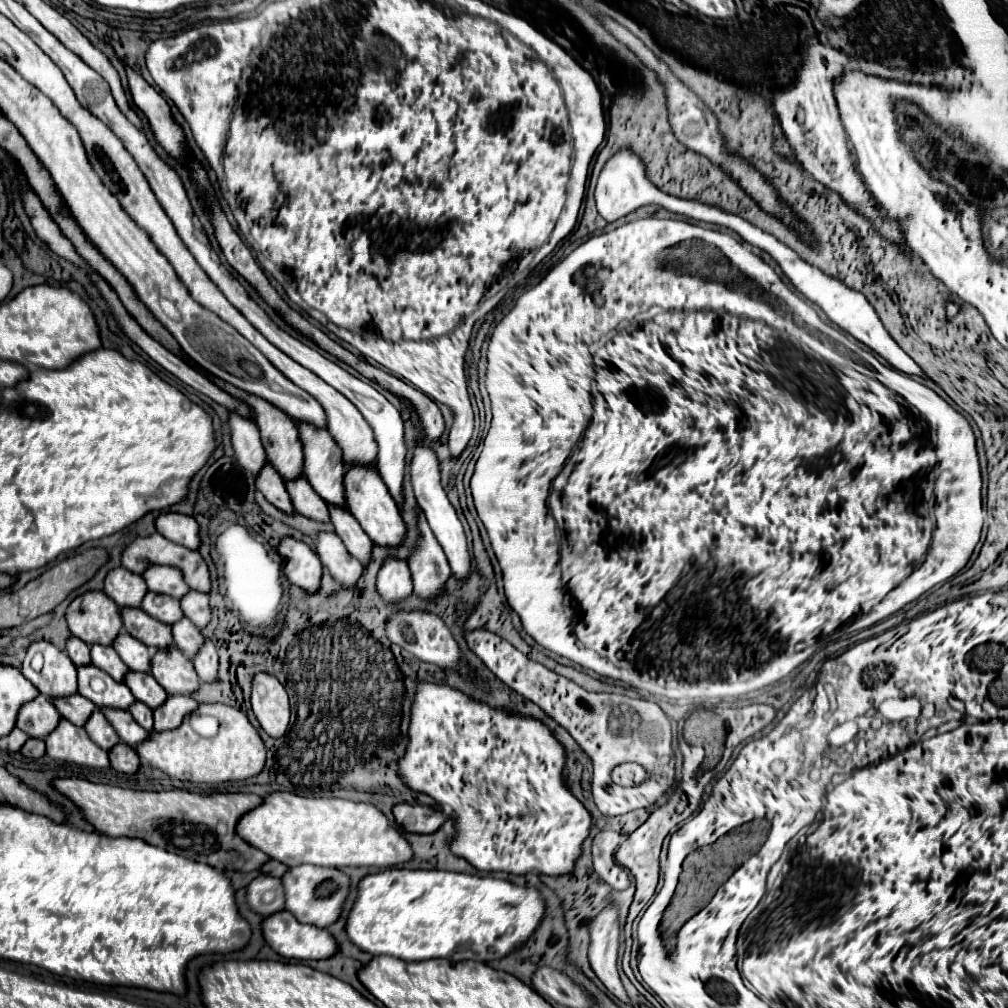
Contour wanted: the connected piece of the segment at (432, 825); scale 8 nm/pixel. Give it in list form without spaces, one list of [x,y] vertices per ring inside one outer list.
[[[400,803],[394,805],[392,813],[394,821],[408,833],[434,833],[446,821],[446,815],[420,805]]]

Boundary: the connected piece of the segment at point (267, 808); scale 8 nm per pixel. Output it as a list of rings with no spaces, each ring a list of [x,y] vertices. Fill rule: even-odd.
[[[274,791],[262,799],[262,805],[254,807],[250,813],[244,813],[238,819],[238,835],[260,851],[266,851],[268,857],[284,863],[286,867],[296,867],[302,863],[320,865],[320,867],[392,867],[404,863],[412,857],[412,849],[396,825],[390,825],[388,819],[370,803],[354,803],[348,799],[328,799],[328,797],[300,797],[294,793]]]

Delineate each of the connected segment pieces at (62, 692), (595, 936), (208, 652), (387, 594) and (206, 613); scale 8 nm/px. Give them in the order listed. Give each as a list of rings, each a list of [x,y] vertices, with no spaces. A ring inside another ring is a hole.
[[[34,641],[26,649],[26,657],[22,661],[22,673],[38,687],[40,693],[48,697],[68,697],[78,691],[76,665],[70,661],[70,657],[64,651],[60,651],[48,641]],[[36,651],[44,655],[44,667],[40,673],[36,673],[30,667],[30,659]]]
[[[608,905],[590,925],[590,951],[588,959],[596,973],[596,977],[604,983],[604,987],[624,1005],[632,1005],[618,969],[616,969],[616,955],[618,955],[618,921],[616,921],[616,907]]]
[[[206,637],[202,643],[202,649],[198,649],[196,657],[192,659],[192,665],[202,681],[214,681],[216,669],[218,669],[218,653],[214,643]]]
[[[384,557],[378,571],[378,591],[386,601],[400,601],[412,593],[412,577],[406,561],[398,557]]]
[[[190,589],[186,593],[186,597],[180,599],[182,611],[184,615],[198,625],[198,629],[202,629],[208,621],[210,621],[210,607],[208,607],[208,595],[206,593],[198,593],[196,589]]]

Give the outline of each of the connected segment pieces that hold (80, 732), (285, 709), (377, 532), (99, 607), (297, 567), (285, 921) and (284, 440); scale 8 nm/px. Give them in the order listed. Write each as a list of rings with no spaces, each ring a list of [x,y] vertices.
[[[64,717],[44,741],[46,741],[46,755],[52,759],[72,761],[94,769],[104,769],[110,765],[108,753],[100,749],[96,743],[92,743],[84,727],[76,727]]]
[[[256,673],[250,695],[252,711],[270,737],[282,737],[290,723],[288,693],[270,673]]]
[[[346,465],[344,469],[344,501],[354,519],[366,529],[370,539],[378,545],[398,545],[406,533],[406,525],[398,515],[396,503],[388,493],[376,465]]]
[[[104,591],[78,595],[66,609],[66,621],[70,631],[88,645],[110,645],[122,629],[120,609]]]
[[[282,537],[276,545],[276,553],[284,559],[282,569],[284,577],[308,591],[316,591],[322,575],[322,563],[318,561],[316,553],[304,543],[294,537]]]
[[[278,911],[278,913],[264,917],[260,923],[260,929],[262,929],[266,943],[286,959],[326,959],[338,953],[338,947],[326,929],[298,923],[296,917],[288,911]]]
[[[198,367],[198,373],[202,373],[208,381],[214,381],[218,385],[218,389],[226,389],[226,393],[234,393],[234,397],[238,397],[240,401],[246,401],[246,405],[250,405],[250,409],[254,409],[254,423],[260,429],[260,437],[262,437],[262,445],[266,449],[266,457],[268,461],[274,465],[274,469],[282,475],[282,479],[290,481],[298,475],[302,475],[302,443],[298,439],[298,429],[294,425],[294,419],[288,417],[288,413],[284,413],[282,409],[278,409],[276,405],[272,405],[270,401],[262,399],[262,397],[254,397],[254,393],[246,393],[244,389],[232,387],[228,381],[218,379],[216,375],[208,373],[204,367]]]

